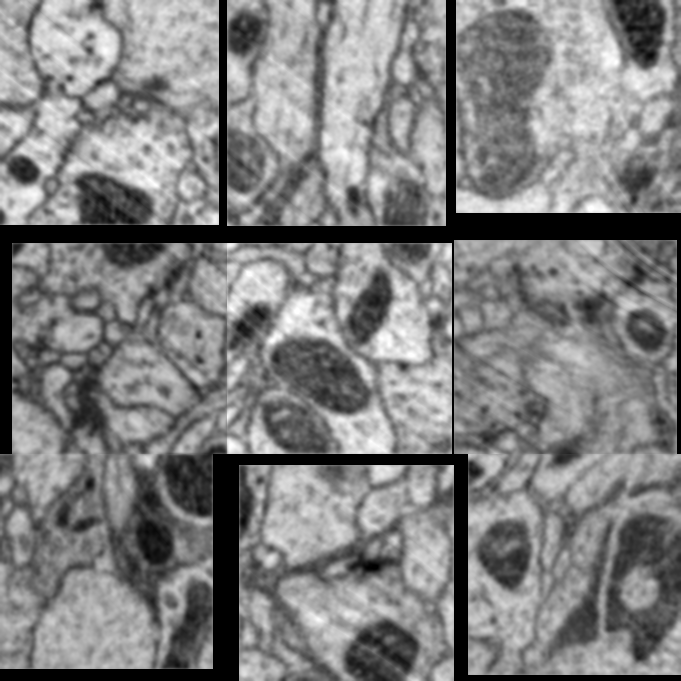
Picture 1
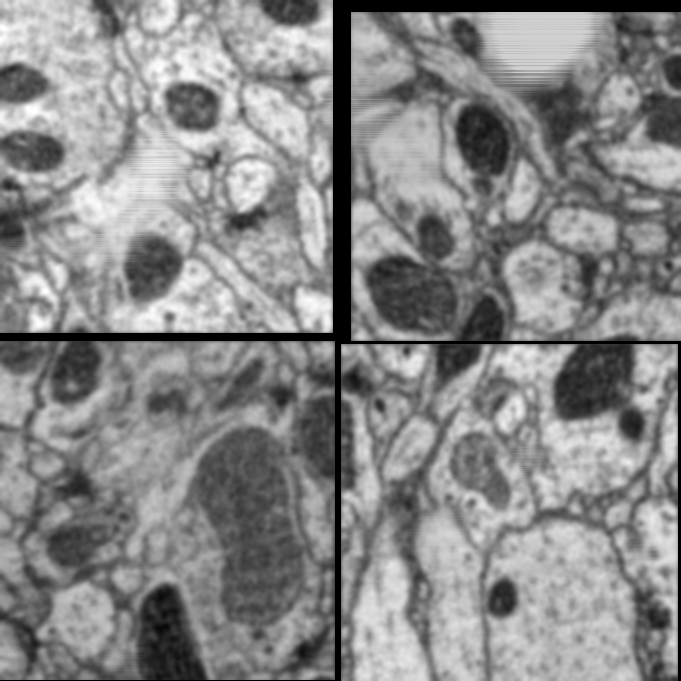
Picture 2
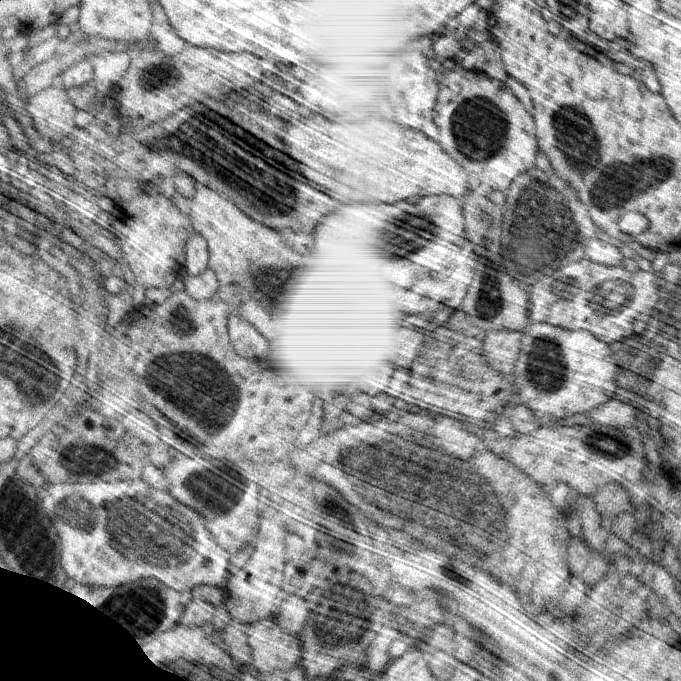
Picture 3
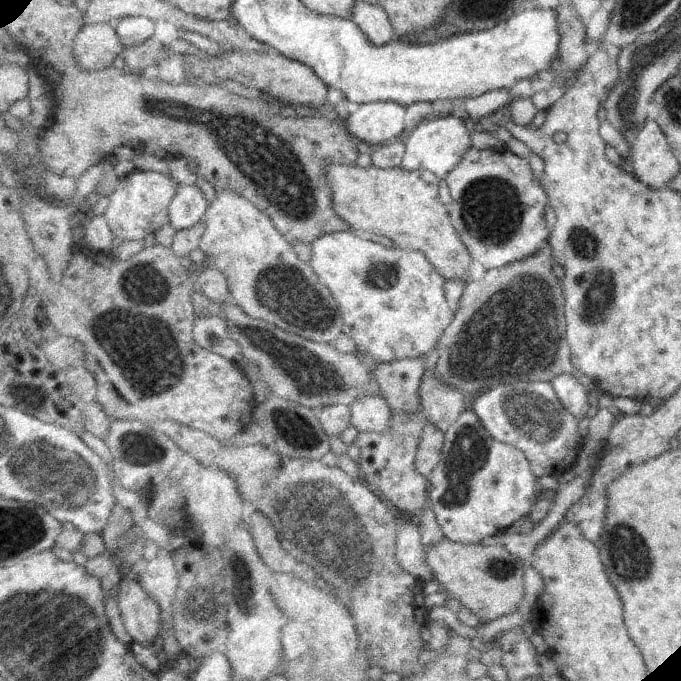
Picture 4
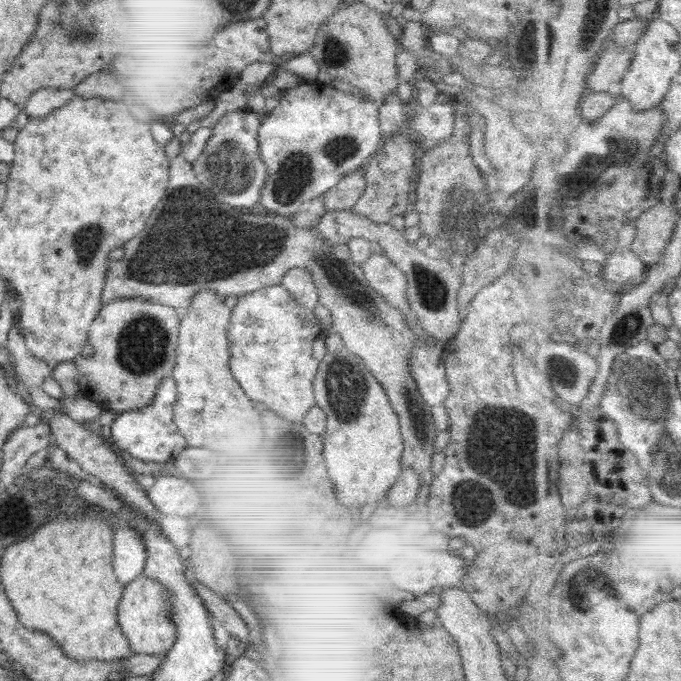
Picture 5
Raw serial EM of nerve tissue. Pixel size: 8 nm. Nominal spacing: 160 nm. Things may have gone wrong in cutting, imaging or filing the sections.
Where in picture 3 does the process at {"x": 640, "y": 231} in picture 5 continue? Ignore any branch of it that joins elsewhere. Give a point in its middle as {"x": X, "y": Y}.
{"x": 272, "y": 651}

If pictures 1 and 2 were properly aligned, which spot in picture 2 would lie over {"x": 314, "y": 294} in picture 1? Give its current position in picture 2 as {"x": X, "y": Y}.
{"x": 411, "y": 362}

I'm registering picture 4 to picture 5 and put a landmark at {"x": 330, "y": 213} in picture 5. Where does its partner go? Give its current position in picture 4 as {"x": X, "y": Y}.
{"x": 425, "y": 436}

